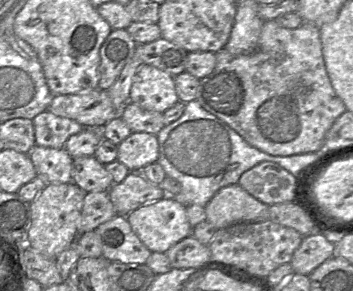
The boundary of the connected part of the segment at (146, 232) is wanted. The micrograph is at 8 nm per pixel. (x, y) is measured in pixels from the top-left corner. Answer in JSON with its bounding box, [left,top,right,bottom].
[126,196,193,253]

